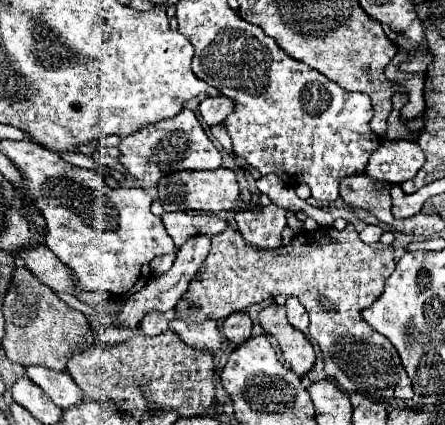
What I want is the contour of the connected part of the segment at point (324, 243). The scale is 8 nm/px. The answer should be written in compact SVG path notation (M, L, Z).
M226 227L222 233L212 237L210 253L192 277L186 293L176 303L176 315L184 323L202 323L206 319L226 319L234 311L242 311L248 305L260 303L266 297L274 297L278 293L290 293L300 299L304 309L310 315L310 337L316 339L324 353L324 371L328 377L338 381L338 387L344 391L356 391L366 397L378 399L410 399L414 395L410 379L402 367L396 347L378 331L374 331L362 317L362 311L368 309L378 295L382 293L384 281L394 271L394 249L392 245L374 243L366 245L358 237L354 227L346 227L344 231L336 231L334 227L320 227L316 231L300 231L288 245L278 247L276 251L252 251L234 227Z

